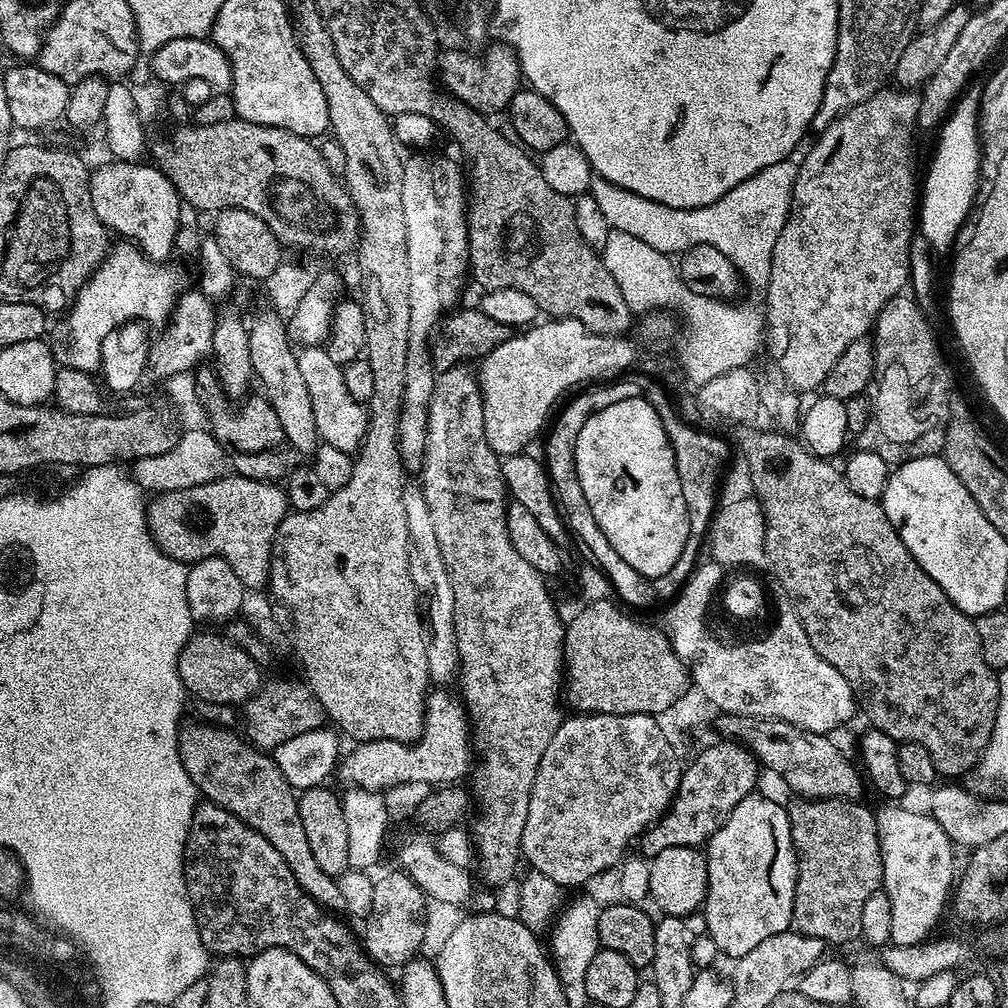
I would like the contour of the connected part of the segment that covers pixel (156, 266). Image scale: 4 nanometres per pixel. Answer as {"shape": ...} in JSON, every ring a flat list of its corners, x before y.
{"shape":[[120,242,117,248,115,245,82,286,72,307,63,313,64,321,50,336,52,355,65,368,95,373,101,367,105,344,124,324,139,321,164,326,168,323,182,293,179,274,168,266,145,256,135,243]]}

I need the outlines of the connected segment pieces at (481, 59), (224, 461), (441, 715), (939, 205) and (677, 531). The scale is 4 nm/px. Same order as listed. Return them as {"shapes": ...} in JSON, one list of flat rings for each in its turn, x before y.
{"shapes":[[[489,43,479,54,473,54,468,50,463,50,464,52,444,50,441,51,438,61,438,80,443,91,466,102,477,112,485,114,503,113,514,98,514,94,522,88,522,73,516,52,509,44,495,43]],[[192,428,188,432,187,429,174,446,174,450,166,450,166,454,158,454,154,458,135,461,131,465,130,475,138,487,143,488,148,494,190,490,190,486,202,486,225,475,230,464,226,449,216,440,211,431,204,428,203,430]],[[432,690,429,691,425,701,424,701,424,729,422,734,417,738,417,740,412,741,410,744,403,744,397,740,366,740,355,745,356,749,352,753,345,755,343,759,339,761,338,764,338,777,344,783,344,786,351,786,353,788,363,788,365,792,378,792,383,793,384,788,396,788,399,784,432,784,428,786,447,786,449,784,455,784,457,782,463,781,464,779,473,771,474,768,474,745,470,739,470,721,468,719,468,713,462,703,461,697,457,695,455,691,448,692,452,690]],[[977,82,971,83,964,90,953,105,951,112,943,121,938,135,938,148,930,164,926,182,922,184,920,209,918,212,918,230,921,236,927,240,931,249,935,252,946,252,954,244,956,236,965,222,968,214,973,211,972,204,978,190,978,180,982,177,982,149,979,143,979,115,983,107,986,91]],[[643,395,626,398,586,418,576,443,576,469,594,522,602,526,602,534,610,538,618,558,651,580,666,574,682,558,692,517,686,510,662,418]]]}

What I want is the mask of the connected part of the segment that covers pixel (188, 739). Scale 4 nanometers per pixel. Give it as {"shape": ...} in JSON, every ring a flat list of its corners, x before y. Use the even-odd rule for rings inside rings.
{"shape":[[185,723,179,729,182,766,186,766,186,774,190,774,197,793,207,803,222,806,222,810,234,814,234,818,258,830,258,834,262,834,262,838,266,838,266,842,270,842,270,846,274,846,274,850,286,858,304,894,319,902,321,908,343,909,342,890,338,890,336,880,327,876,318,862,314,862,314,854,310,854,310,841,306,839,306,830,300,821,297,789,286,782,275,759,265,749,253,746,231,727,197,723]]}

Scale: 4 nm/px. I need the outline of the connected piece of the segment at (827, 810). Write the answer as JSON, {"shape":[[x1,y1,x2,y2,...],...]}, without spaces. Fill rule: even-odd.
{"shape":[[807,798,793,799,793,804,787,805,788,821,790,822,790,834,792,835,792,848,796,851,796,889,794,890,794,910,792,911,792,924,796,931,802,935,813,936,825,941,828,946,834,944,848,944,851,940,859,941,862,930,862,906,870,894,881,891,884,883,884,871,882,870,882,854,880,853,880,839,878,838,878,826,876,825,875,811,867,808,864,802,854,800,809,800]]}

